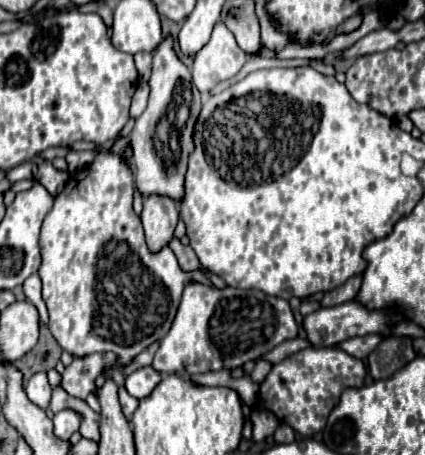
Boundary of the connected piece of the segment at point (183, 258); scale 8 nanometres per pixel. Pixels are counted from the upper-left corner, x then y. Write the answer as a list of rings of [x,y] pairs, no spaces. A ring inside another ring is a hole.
[[[176,237],[172,241],[174,241],[174,255],[180,263],[180,269],[184,269],[184,271],[204,271],[204,267],[200,265],[200,261],[198,261],[198,257],[196,257],[196,253],[190,245],[182,245],[180,239]]]

